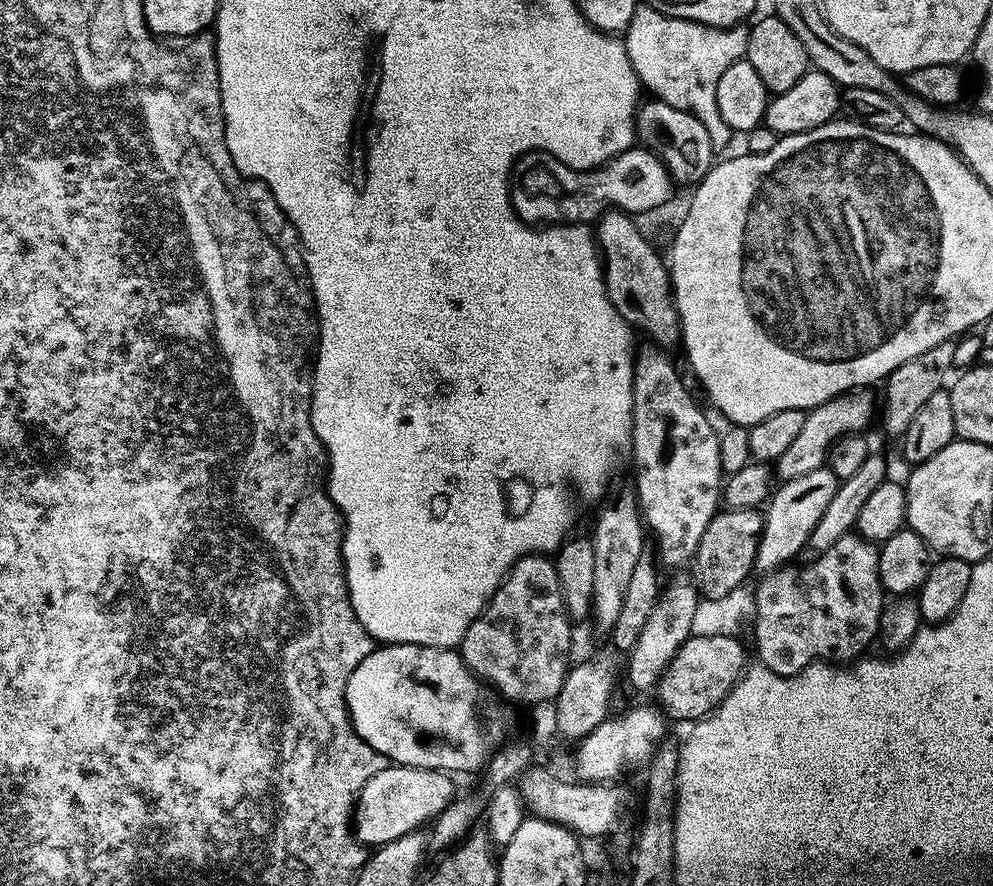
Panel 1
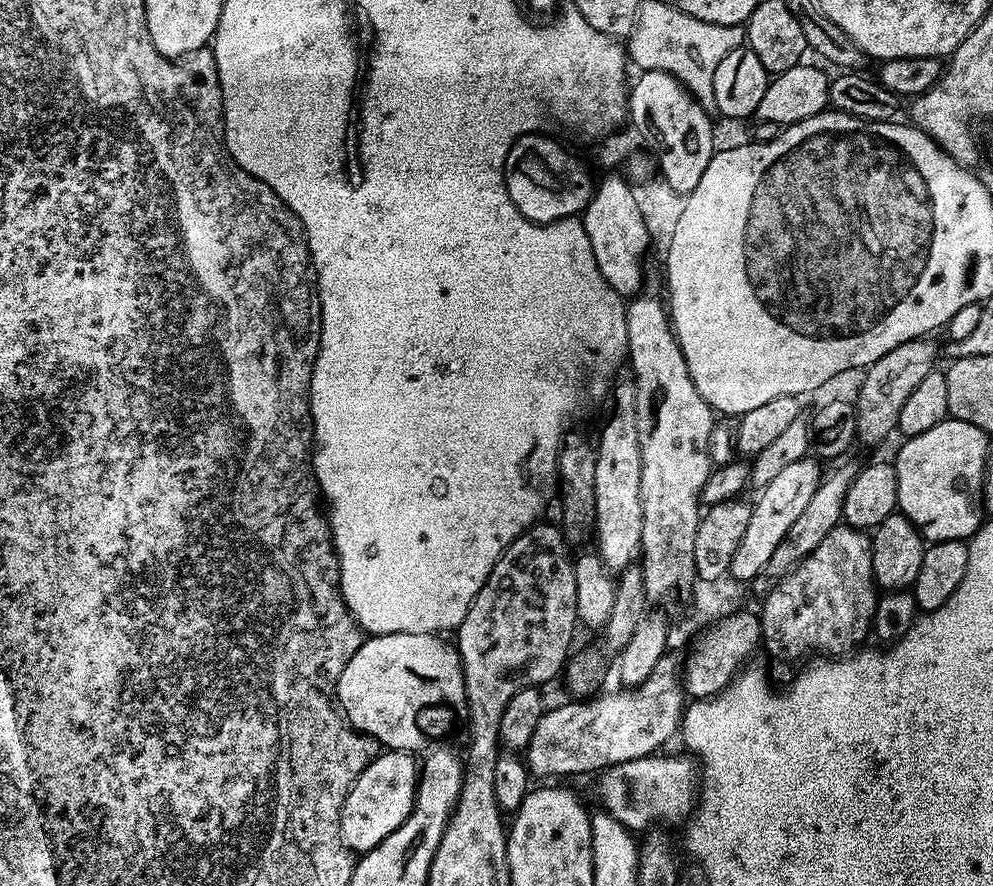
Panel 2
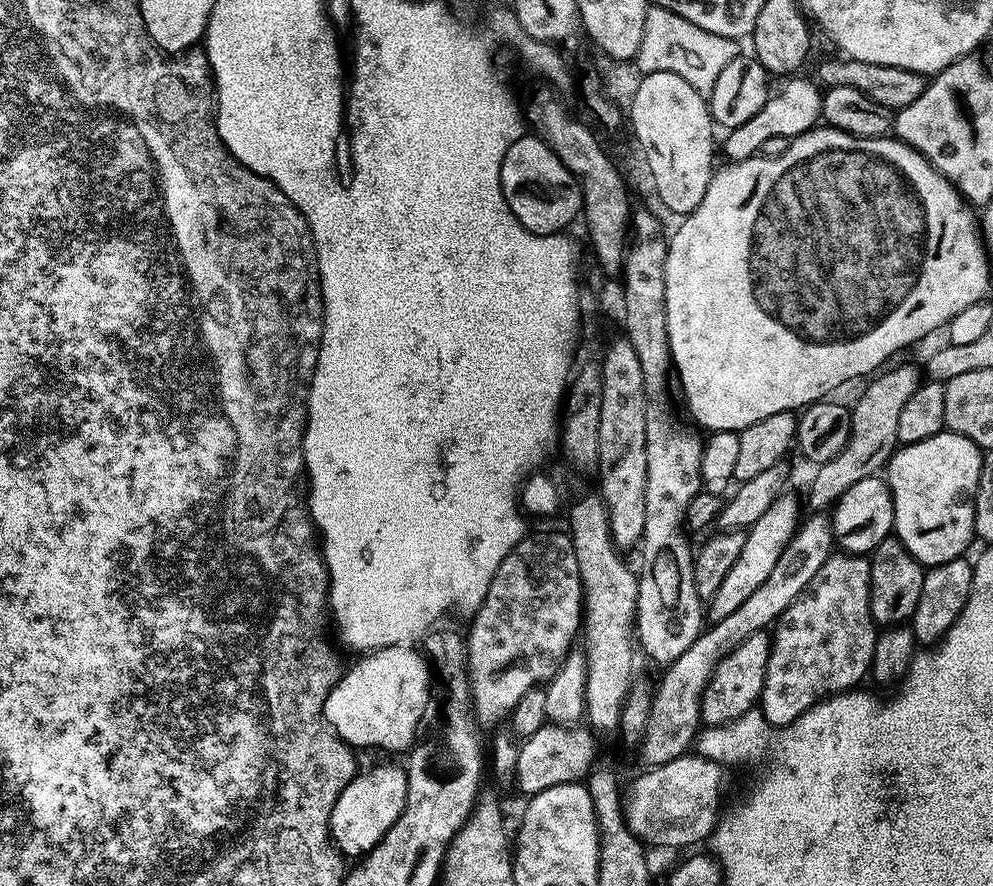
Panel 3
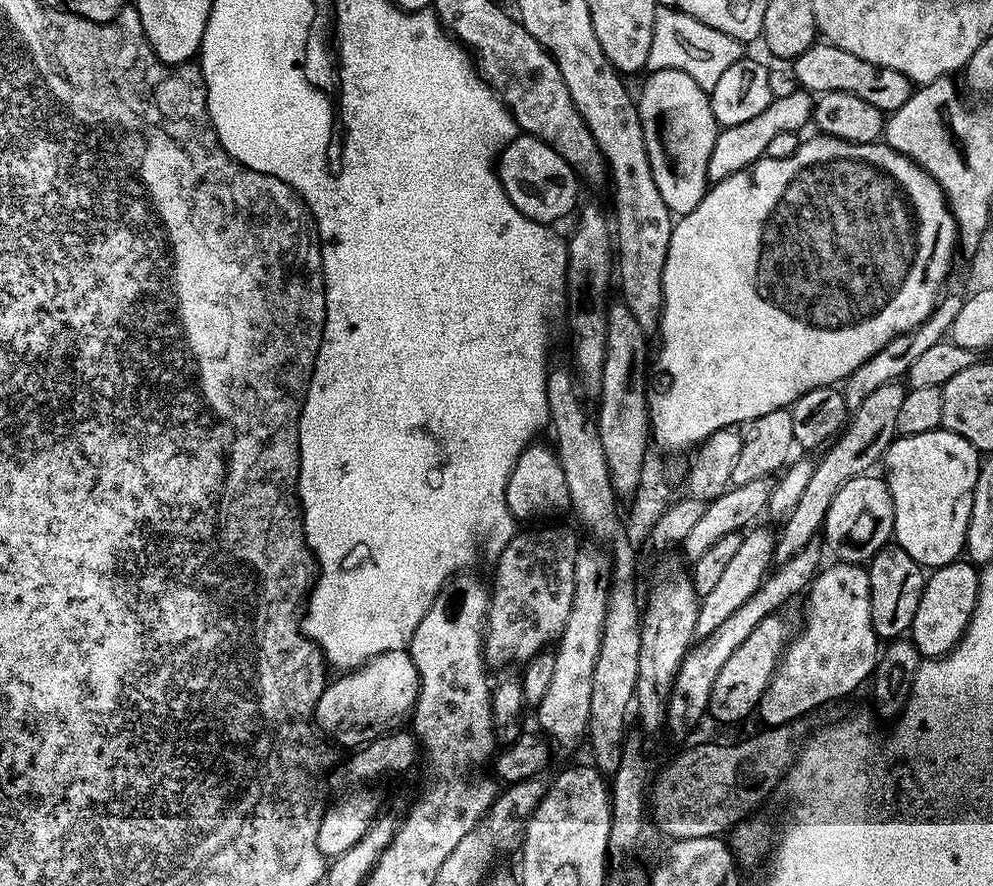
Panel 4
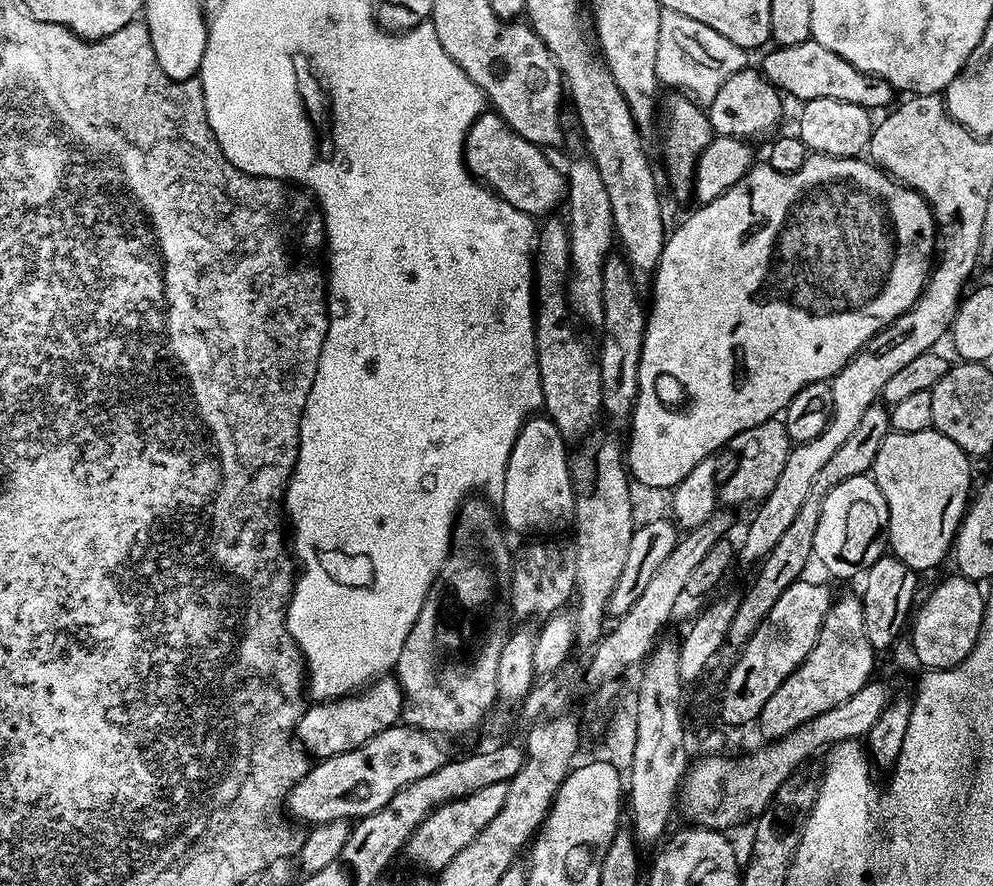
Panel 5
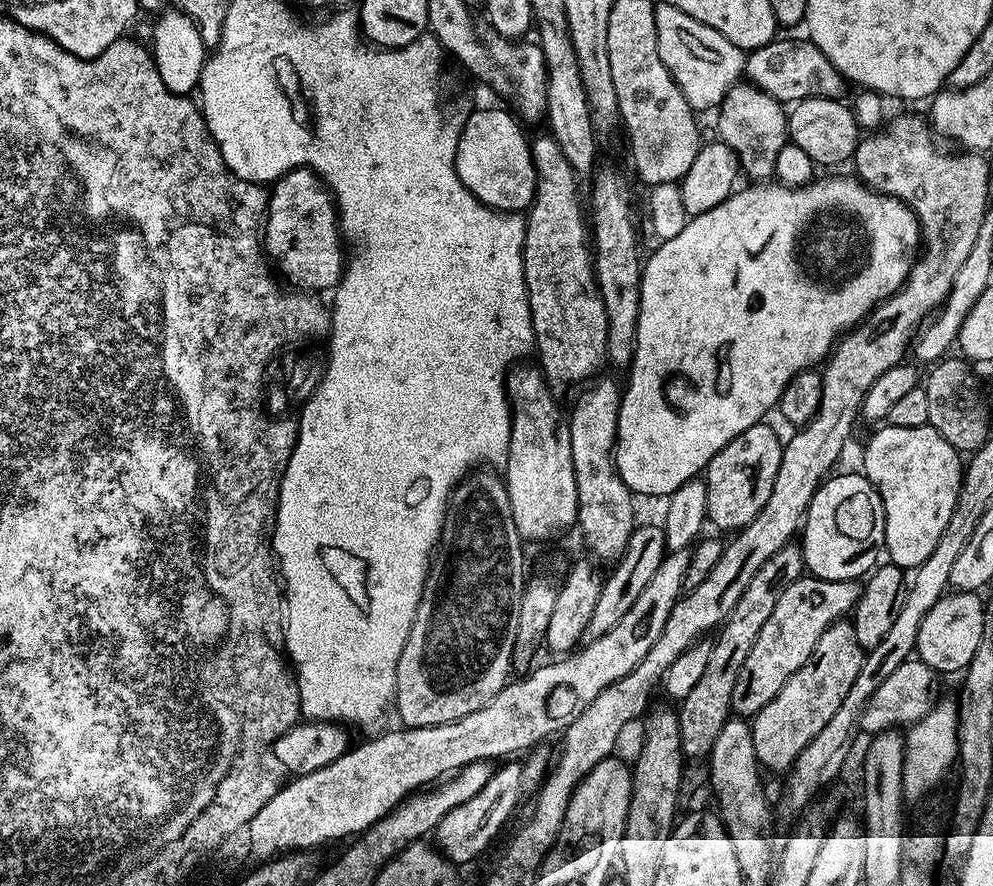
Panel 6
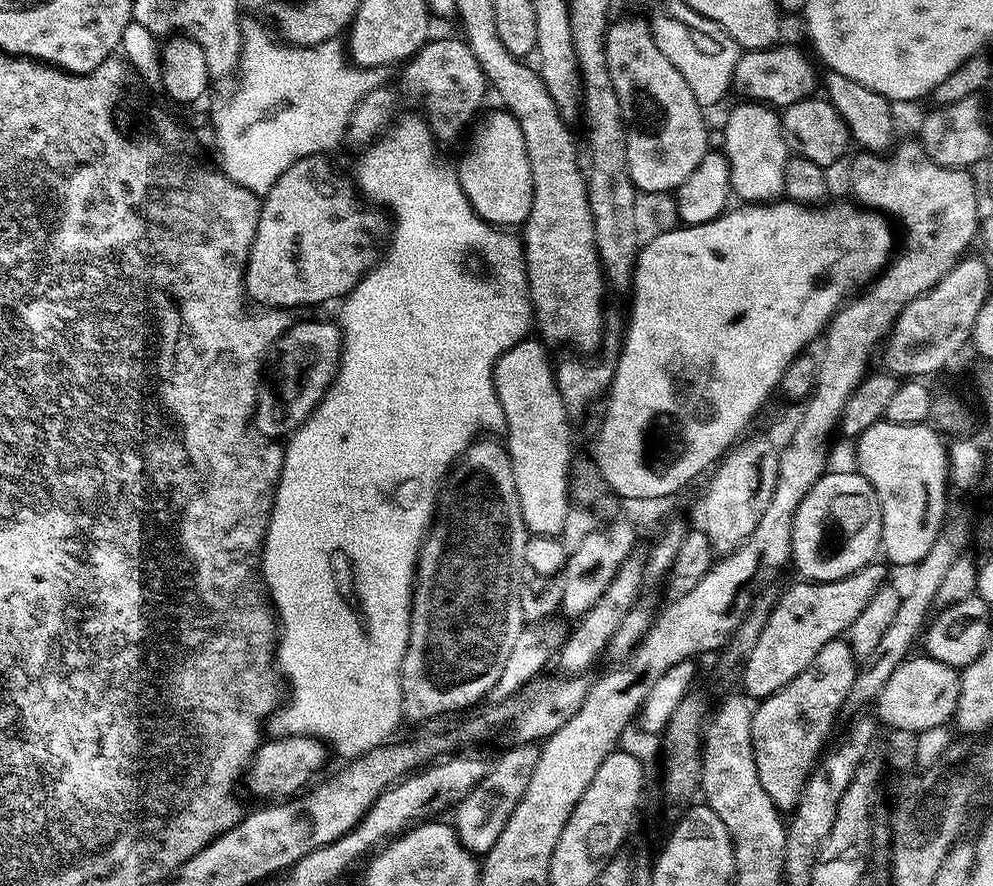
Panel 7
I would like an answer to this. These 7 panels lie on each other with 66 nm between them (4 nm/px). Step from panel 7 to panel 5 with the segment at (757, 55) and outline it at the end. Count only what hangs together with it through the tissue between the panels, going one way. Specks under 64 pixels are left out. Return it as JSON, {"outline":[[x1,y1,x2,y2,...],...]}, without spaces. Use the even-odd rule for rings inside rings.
{"outline":[[809,38,794,46,776,46,773,49,773,52,763,53,764,61,758,64,759,71,785,97,793,96,796,102,814,98,838,98,838,102,854,102,854,106,869,110,887,109,893,103,894,89,890,82,850,66,850,62,838,58,834,50,826,50,826,46,817,40]]}

